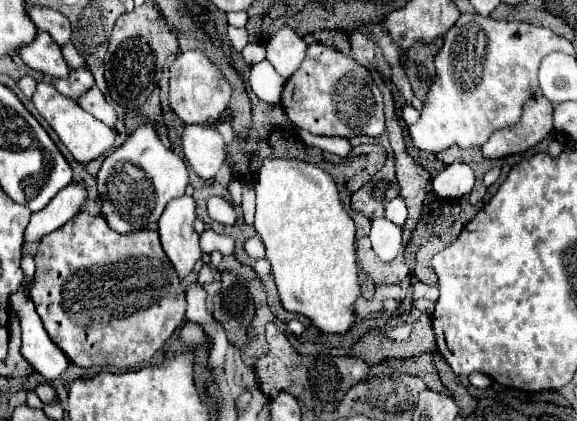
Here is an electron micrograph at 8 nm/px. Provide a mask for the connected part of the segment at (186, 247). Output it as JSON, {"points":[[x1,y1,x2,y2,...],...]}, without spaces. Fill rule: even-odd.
{"points":[[189,195,173,199,159,219,161,245,171,259,179,279,185,279,195,263,203,259,199,247,199,233,193,229,195,221,195,201]]}

